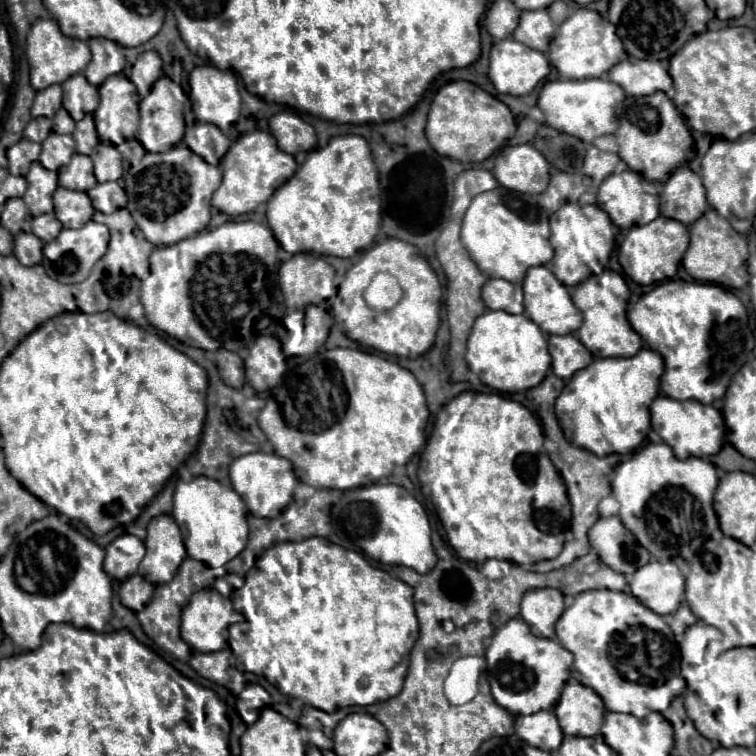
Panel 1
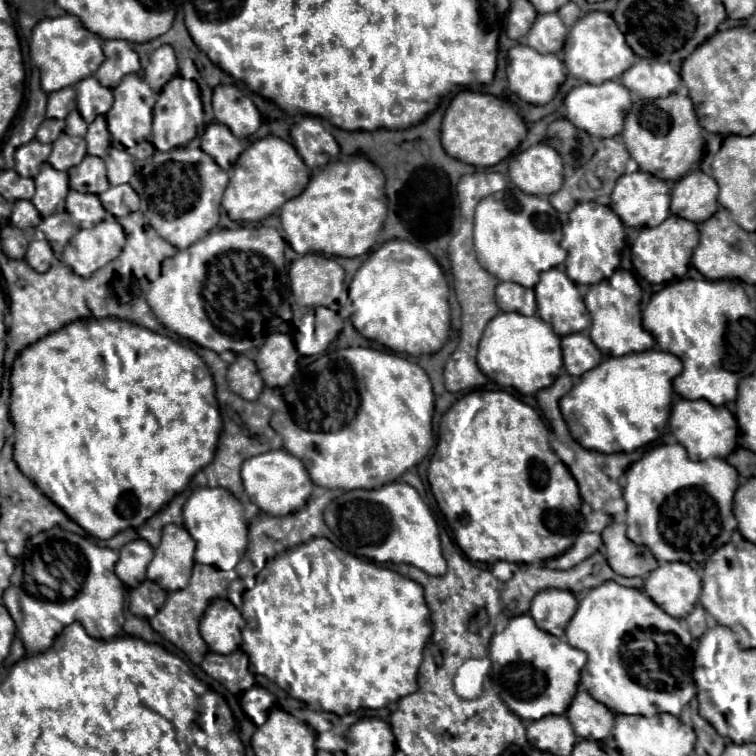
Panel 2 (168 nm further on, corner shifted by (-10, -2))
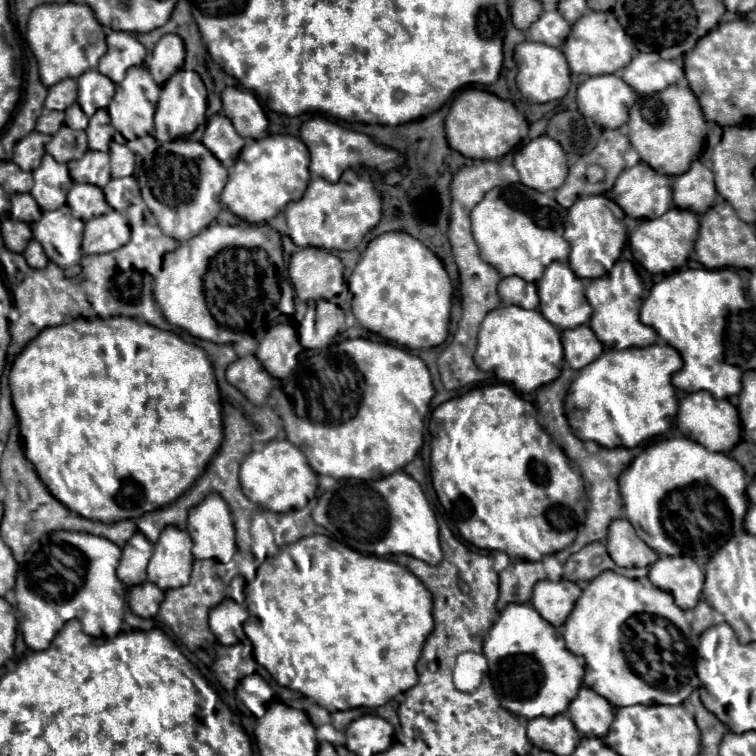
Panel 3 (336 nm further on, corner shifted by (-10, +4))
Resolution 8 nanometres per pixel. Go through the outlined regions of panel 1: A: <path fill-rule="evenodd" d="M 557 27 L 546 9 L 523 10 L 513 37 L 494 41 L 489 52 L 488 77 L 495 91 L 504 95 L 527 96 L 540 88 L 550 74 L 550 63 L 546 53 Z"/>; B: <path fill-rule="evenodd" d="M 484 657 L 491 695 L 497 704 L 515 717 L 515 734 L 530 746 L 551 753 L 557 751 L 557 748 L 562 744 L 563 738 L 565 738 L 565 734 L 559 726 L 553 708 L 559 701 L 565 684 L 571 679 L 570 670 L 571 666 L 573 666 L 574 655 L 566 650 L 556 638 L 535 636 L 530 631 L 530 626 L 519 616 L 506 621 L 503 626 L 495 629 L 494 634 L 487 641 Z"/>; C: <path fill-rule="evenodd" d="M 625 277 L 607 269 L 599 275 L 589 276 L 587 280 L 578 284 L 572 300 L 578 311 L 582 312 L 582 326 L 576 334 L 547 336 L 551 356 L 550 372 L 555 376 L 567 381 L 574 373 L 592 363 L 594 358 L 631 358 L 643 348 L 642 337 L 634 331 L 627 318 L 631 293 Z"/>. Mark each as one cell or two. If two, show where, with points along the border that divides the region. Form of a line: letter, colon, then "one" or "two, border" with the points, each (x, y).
A: two, border (512, 37), (528, 47), (537, 49), (545, 54)
B: two, border (552, 711), (540, 709), (529, 714), (514, 716)
C: two, border (576, 334), (584, 346), (593, 358)

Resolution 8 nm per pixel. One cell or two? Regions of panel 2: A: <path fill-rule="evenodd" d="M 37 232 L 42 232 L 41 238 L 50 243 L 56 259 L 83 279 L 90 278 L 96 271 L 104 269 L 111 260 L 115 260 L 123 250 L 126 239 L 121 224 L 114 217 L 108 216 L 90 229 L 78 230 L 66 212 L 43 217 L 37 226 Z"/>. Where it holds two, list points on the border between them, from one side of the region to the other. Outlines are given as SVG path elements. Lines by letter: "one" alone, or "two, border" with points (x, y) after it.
A: two, border (78, 230), (67, 241), (59, 259)

